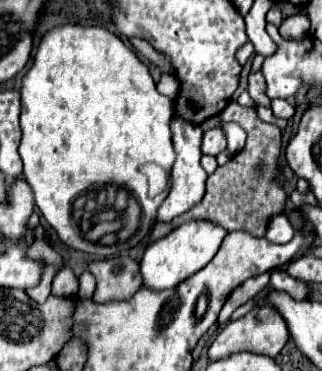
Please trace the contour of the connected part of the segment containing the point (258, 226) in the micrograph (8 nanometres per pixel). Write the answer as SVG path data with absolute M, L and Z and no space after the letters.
M232 101L222 113L222 119L234 121L242 125L242 129L248 133L246 147L232 155L232 159L218 167L206 181L206 195L194 209L190 209L186 215L176 217L170 225L166 223L156 223L154 231L150 233L150 243L164 237L168 231L178 227L184 221L194 221L194 219L210 219L218 225L222 225L226 231L248 231L254 237L264 237L266 227L274 215L280 215L286 211L286 201L288 195L278 181L278 157L282 151L282 131L276 125L264 123L258 119L254 107L242 107L236 101Z

